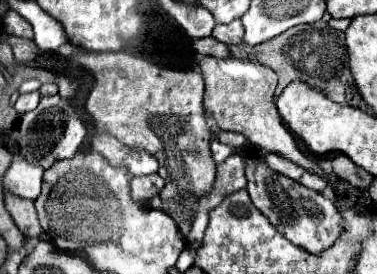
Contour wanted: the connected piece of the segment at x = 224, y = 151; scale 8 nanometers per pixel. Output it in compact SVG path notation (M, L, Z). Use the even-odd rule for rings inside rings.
M216 139L212 141L212 157L214 157L214 163L218 165L218 163L222 163L226 157L230 157L234 151L232 151L232 147L228 147L228 145L224 145L224 143L218 143Z

